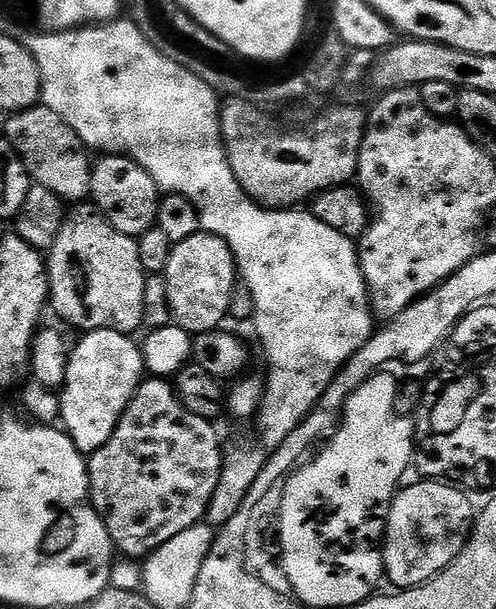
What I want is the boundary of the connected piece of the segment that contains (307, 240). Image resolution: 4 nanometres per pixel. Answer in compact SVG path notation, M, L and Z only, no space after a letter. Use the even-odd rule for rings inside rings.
M114 20L95 26L83 26L76 30L36 33L27 38L28 45L37 52L41 52L44 46L49 46L49 66L47 62L47 72L42 73L41 76L41 102L43 105L51 112L55 112L55 116L59 116L59 120L63 120L69 125L75 132L75 136L79 136L79 140L90 151L96 152L98 150L96 153L101 156L121 154L124 158L130 158L132 162L144 168L147 176L151 176L151 180L156 184L158 191L162 195L178 194L187 200L191 200L199 212L201 230L206 234L219 236L231 248L237 264L237 273L240 281L251 292L251 300L255 300L257 312L253 315L251 322L252 325L257 325L257 338L265 345L265 362L269 365L269 379L266 377L263 382L261 408L259 411L259 419L261 418L261 422L265 427L261 430L261 443L258 446L226 445L224 447L219 484L215 484L215 496L213 497L215 505L207 518L208 525L214 528L223 527L227 524L227 520L231 520L231 516L235 516L240 512L240 506L244 504L244 497L251 490L252 482L259 476L259 472L262 472L268 458L279 448L283 440L290 436L296 426L312 412L333 378L341 370L341 367L345 366L351 360L353 354L359 352L369 342L369 339L374 337L375 326L373 330L373 322L375 323L375 315L371 309L369 290L365 286L365 277L357 259L357 248L354 239L335 232L335 228L327 228L327 224L320 222L308 209L290 208L283 211L270 210L266 207L258 206L249 197L249 193L241 187L239 180L235 180L235 172L231 172L229 157L225 155L225 145L221 142L221 106L219 105L218 93L205 84L199 76L193 75L187 67L175 64L174 61L163 56L162 52L157 51L155 47L143 38L133 22Z

